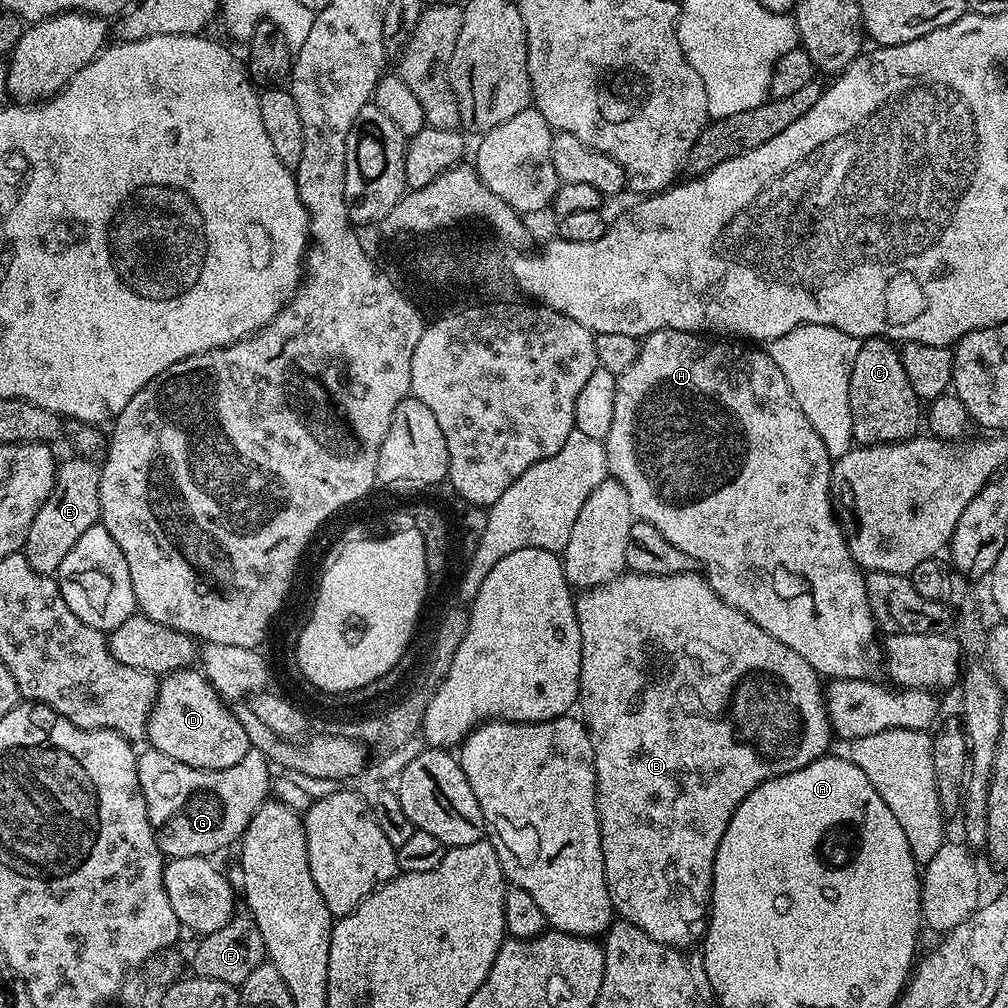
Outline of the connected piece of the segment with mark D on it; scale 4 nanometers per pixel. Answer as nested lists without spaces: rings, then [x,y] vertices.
[[[195,667],[169,672],[159,681],[156,701],[148,719],[146,740],[151,747],[166,754],[166,758],[174,758],[174,762],[182,762],[182,766],[190,766],[198,770],[226,770],[230,766],[238,766],[238,762],[242,762],[242,758],[246,758],[250,750],[246,730],[242,730],[242,722],[238,722],[231,707],[203,671]]]

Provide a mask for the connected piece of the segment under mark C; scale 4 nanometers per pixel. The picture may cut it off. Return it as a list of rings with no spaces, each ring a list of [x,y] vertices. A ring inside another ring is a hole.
[[[868,338],[854,358],[854,370],[850,370],[850,410],[852,411],[852,439],[857,445],[896,444],[900,440],[911,440],[922,428],[922,401],[914,394],[906,370],[902,370],[902,358],[897,345],[883,338]]]

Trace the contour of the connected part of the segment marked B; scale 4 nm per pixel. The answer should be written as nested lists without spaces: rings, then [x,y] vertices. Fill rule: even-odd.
[[[628,570],[613,580],[599,584],[597,588],[585,588],[575,597],[576,617],[582,634],[582,670],[580,671],[579,711],[594,746],[596,767],[596,805],[602,834],[602,858],[615,915],[638,926],[654,942],[668,944],[681,950],[691,949],[692,943],[703,937],[712,903],[712,867],[722,834],[738,810],[738,806],[762,782],[802,770],[829,751],[828,743],[834,740],[832,723],[828,721],[826,688],[820,673],[802,658],[794,654],[790,646],[778,642],[762,626],[734,606],[722,602],[699,571],[651,576]]]

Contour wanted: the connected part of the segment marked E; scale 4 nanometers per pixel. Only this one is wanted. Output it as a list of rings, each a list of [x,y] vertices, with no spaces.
[[[80,454],[73,457],[59,465],[52,492],[46,502],[42,502],[38,514],[34,514],[22,549],[30,566],[43,576],[52,576],[60,569],[62,558],[70,554],[74,542],[78,542],[78,538],[82,538],[82,534],[86,534],[100,518],[100,464]]]

